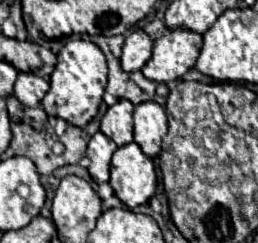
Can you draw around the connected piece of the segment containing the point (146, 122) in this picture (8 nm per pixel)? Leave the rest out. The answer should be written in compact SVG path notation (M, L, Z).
M141 102L133 112L135 122L135 142L147 156L157 156L161 152L161 140L167 134L167 114L157 102Z

